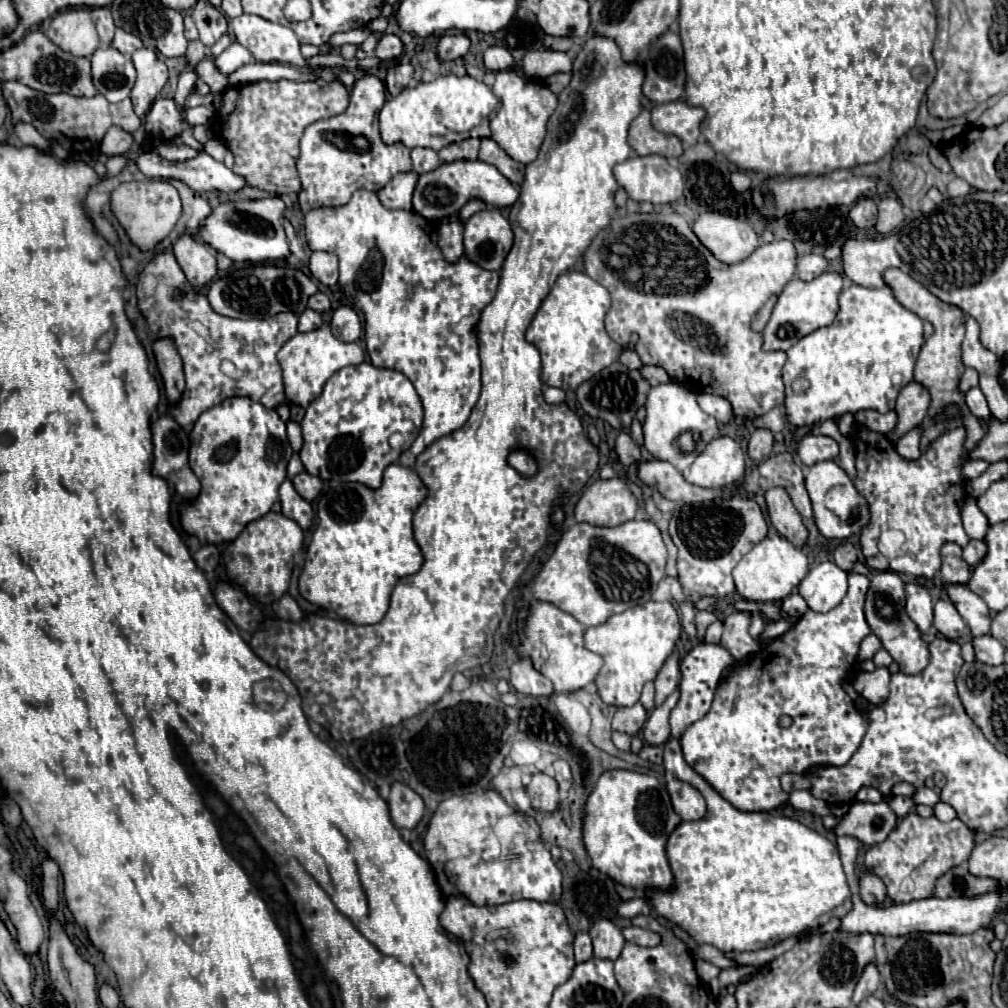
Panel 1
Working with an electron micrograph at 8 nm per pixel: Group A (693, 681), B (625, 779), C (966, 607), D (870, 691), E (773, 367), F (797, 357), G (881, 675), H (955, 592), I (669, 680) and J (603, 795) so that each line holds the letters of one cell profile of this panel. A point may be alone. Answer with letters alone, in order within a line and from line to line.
A
B J
C H
D G
E
F
I

